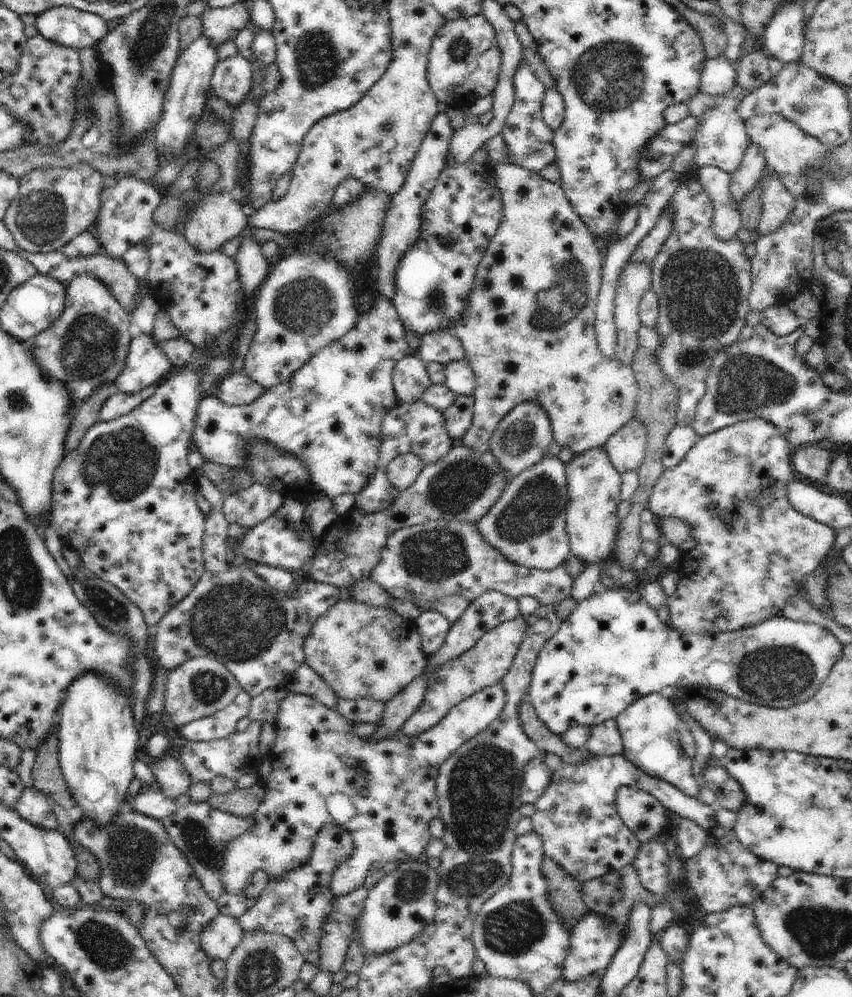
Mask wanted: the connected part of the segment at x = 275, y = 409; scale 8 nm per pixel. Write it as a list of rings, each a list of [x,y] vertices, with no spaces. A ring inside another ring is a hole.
[[[380,296],[373,308],[368,312],[360,315],[357,323],[352,330],[349,330],[342,338],[333,342],[330,346],[323,348],[318,354],[315,354],[302,368],[299,368],[290,380],[277,384],[276,386],[266,389],[266,392],[261,395],[258,400],[255,400],[249,405],[229,405],[218,400],[213,392],[201,398],[199,405],[196,409],[196,416],[194,417],[195,427],[193,428],[192,440],[194,442],[193,449],[200,452],[206,461],[212,461],[221,465],[228,465],[229,467],[242,467],[247,461],[246,447],[249,444],[254,444],[256,441],[266,441],[271,445],[280,447],[283,451],[288,451],[294,454],[295,457],[300,457],[310,469],[312,480],[316,484],[316,488],[323,491],[326,496],[332,498],[343,494],[353,494],[356,496],[372,479],[375,475],[377,462],[379,459],[379,452],[382,446],[381,437],[381,424],[384,417],[392,408],[394,408],[400,401],[396,396],[393,387],[393,368],[399,360],[402,360],[406,355],[410,354],[409,344],[406,338],[407,332],[399,319],[395,306],[389,299]]]

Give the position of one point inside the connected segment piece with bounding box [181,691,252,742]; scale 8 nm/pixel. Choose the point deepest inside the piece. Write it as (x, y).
(219, 725)

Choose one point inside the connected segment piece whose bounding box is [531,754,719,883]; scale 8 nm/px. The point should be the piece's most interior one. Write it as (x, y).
(581, 830)

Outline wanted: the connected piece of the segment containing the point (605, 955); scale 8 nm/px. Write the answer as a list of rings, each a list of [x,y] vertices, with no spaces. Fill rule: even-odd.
[[[588,911],[571,930],[567,955],[561,966],[561,976],[569,981],[577,981],[594,973],[602,979],[604,969],[608,966],[624,939],[624,925],[622,923],[607,915]]]

